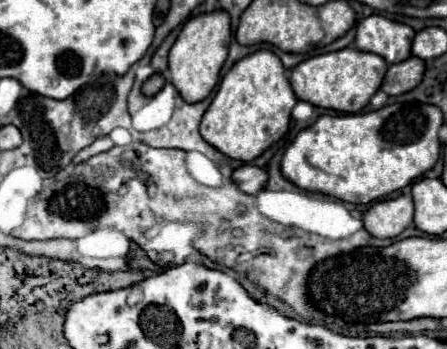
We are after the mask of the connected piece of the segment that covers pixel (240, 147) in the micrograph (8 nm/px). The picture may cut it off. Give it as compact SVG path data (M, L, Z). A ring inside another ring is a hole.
M259 49L237 61L223 77L203 115L201 137L223 155L251 163L287 133L295 103L297 97L285 77L279 57L267 49Z

